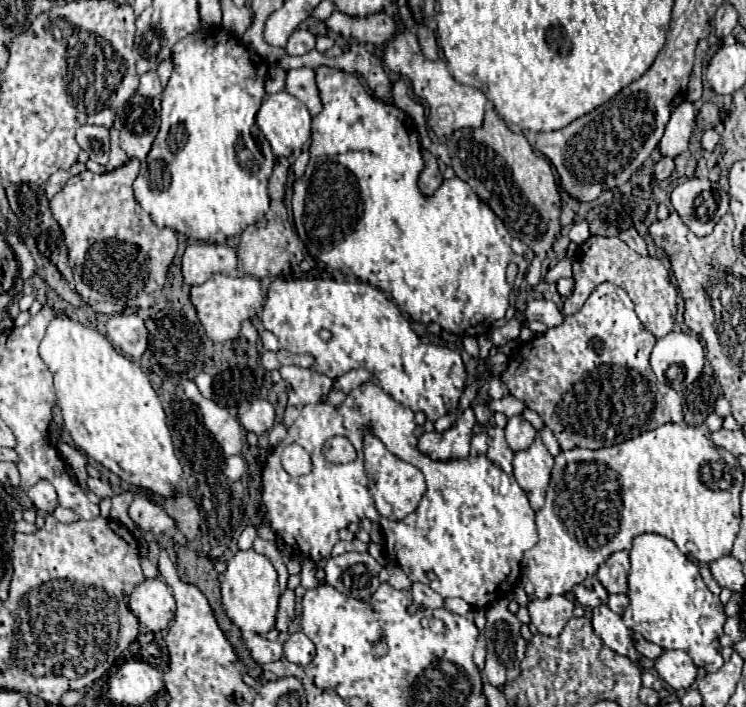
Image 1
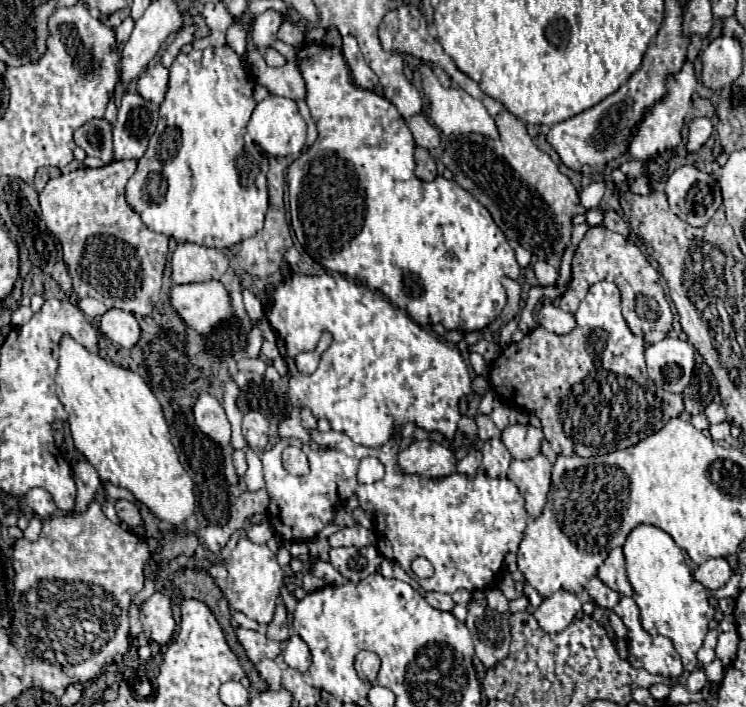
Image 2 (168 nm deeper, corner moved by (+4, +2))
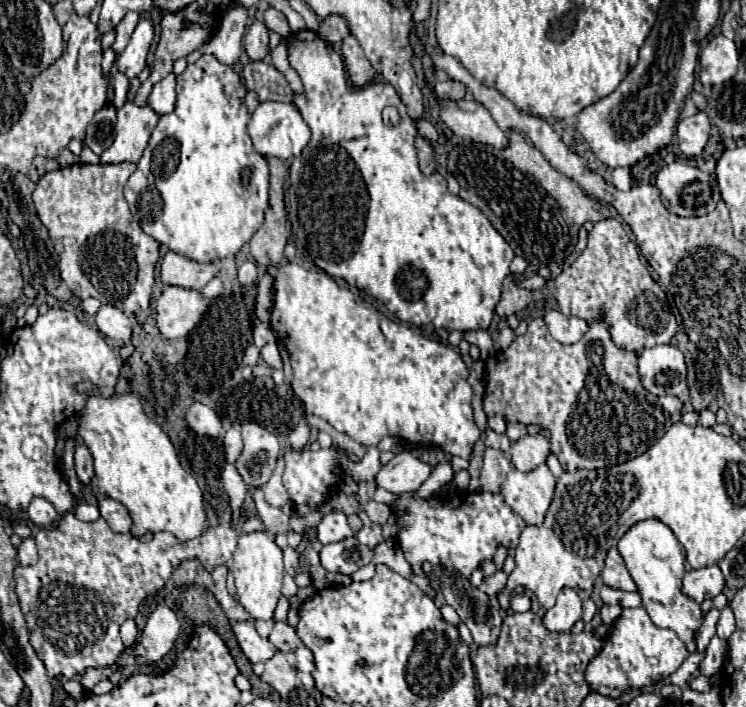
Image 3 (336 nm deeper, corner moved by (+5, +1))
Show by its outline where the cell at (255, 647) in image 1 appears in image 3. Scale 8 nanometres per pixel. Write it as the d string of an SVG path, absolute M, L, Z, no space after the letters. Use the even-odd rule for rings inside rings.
M249 622L233 624L233 634L235 634L243 654L249 658L251 664L267 662L275 654L275 646L267 638L261 638L257 634L255 626L249 624Z

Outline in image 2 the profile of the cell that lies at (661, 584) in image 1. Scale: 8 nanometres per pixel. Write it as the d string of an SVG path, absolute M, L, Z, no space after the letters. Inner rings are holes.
M638 525L632 529L624 543L626 555L626 573L634 589L632 599L640 609L640 621L646 633L652 637L664 635L670 637L674 649L678 651L686 671L698 669L696 653L702 647L702 641L708 633L708 623L714 619L714 607L708 603L708 591L702 583L694 581L682 549L674 539L658 527Z

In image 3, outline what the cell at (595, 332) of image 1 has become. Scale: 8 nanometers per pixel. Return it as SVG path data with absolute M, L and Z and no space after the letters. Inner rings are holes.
M535 318L523 336L517 336L513 344L497 352L487 360L487 386L483 394L483 410L491 416L503 416L507 424L535 424L549 430L551 452L559 458L563 470L599 470L605 466L615 466L641 456L649 446L653 446L675 422L681 418L683 404L673 396L653 396L649 394L637 376L637 356L633 352L621 350L613 344L605 322L589 324L587 334L581 342L563 346L551 338L545 320Z

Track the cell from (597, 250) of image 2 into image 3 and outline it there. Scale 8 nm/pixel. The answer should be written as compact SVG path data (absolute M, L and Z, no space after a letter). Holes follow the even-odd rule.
M617 218L595 222L589 232L585 252L561 272L553 282L553 296L559 310L567 316L577 316L587 322L605 320L609 334L621 350L643 352L657 344L669 344L677 332L677 320L667 304L665 292L641 264L635 242L629 240Z

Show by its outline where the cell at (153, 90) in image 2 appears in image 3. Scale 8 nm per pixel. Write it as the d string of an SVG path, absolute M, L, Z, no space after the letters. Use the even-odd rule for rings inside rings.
M169 74L153 86L153 92L149 96L149 108L155 114L163 116L173 112L173 106L175 106L175 74Z

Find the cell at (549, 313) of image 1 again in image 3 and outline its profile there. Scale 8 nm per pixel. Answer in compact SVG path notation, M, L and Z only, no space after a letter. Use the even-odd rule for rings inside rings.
M549 310L545 314L545 322L549 326L551 336L561 344L575 344L585 336L589 324L575 316L565 316L559 310Z

